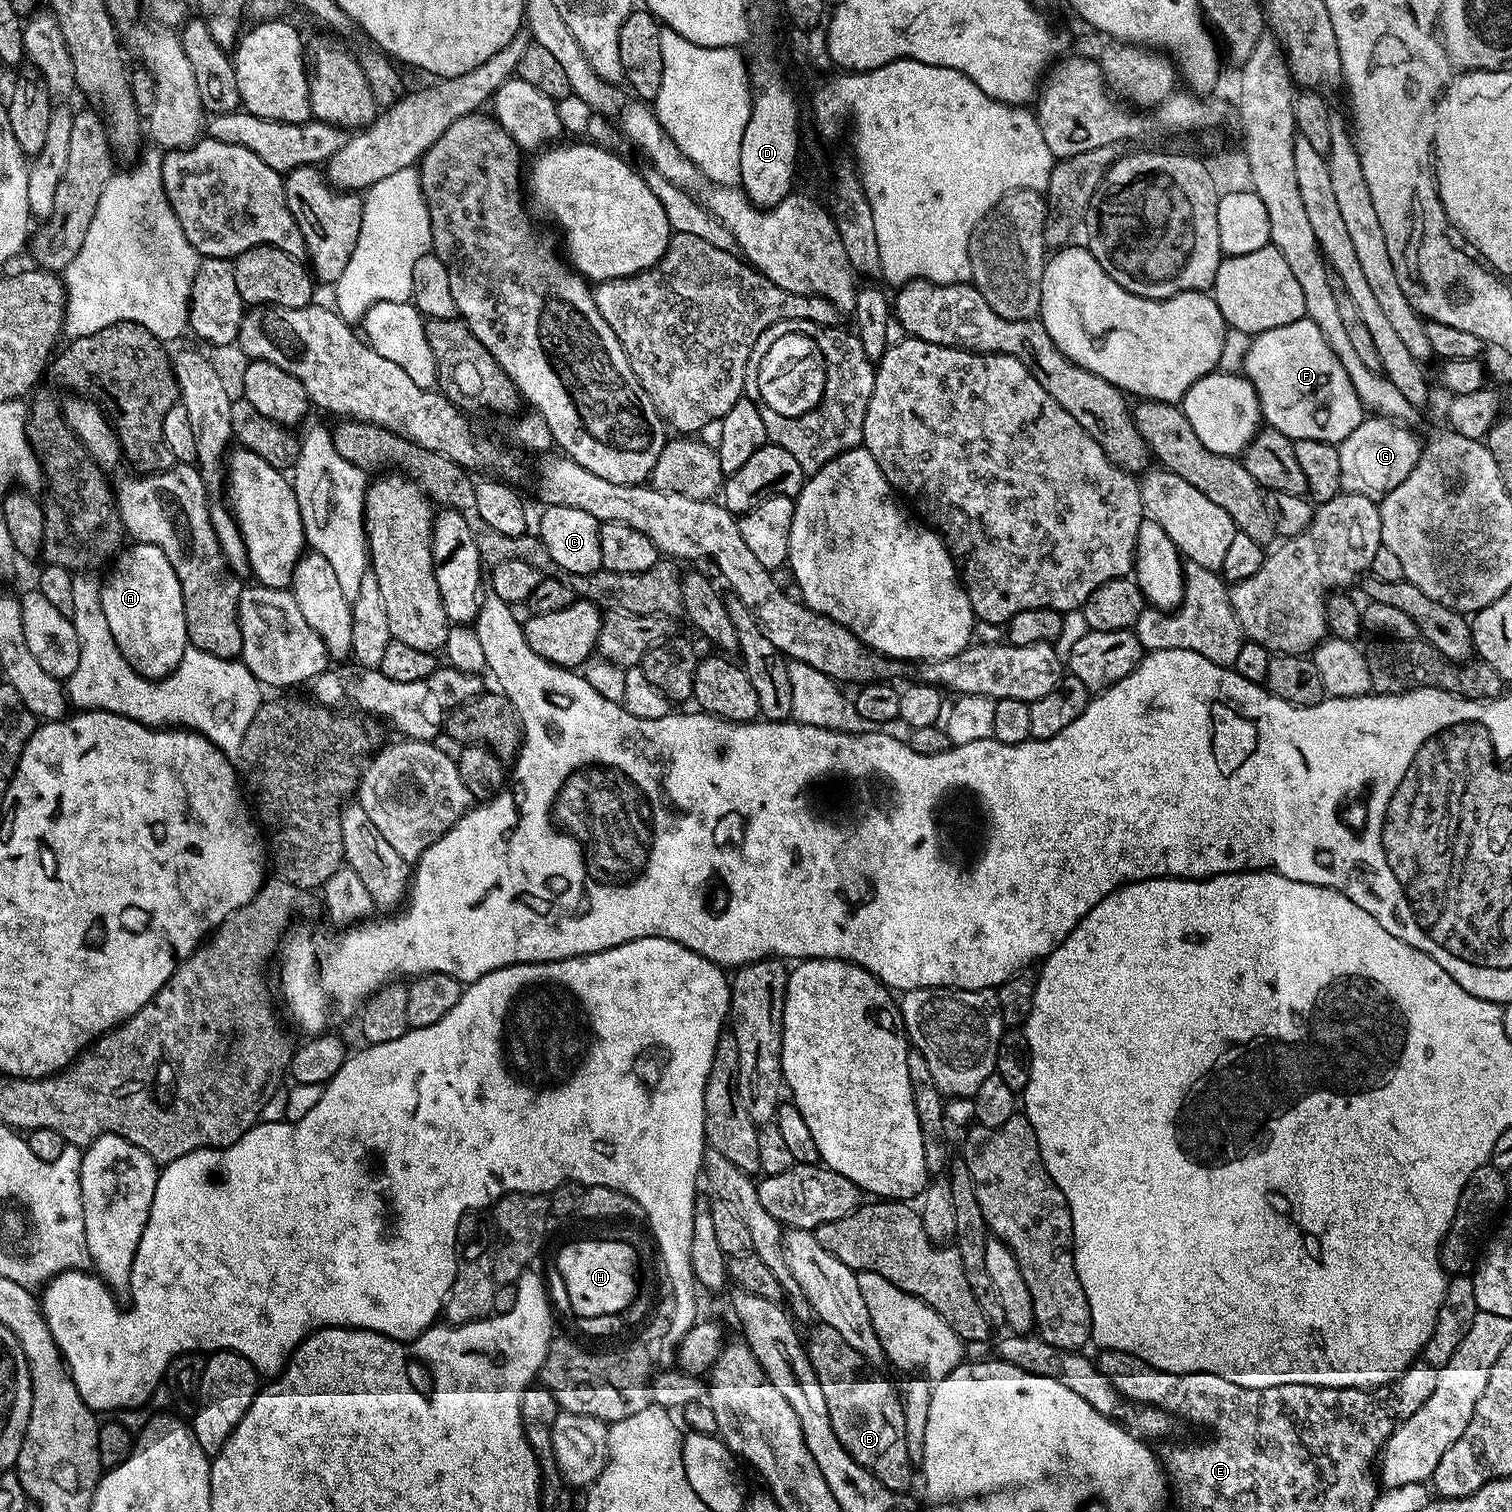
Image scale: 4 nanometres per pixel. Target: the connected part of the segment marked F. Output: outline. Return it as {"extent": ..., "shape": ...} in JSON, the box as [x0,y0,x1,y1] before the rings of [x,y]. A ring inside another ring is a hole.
{"extent":[1243,318,1366,445],"shape":[[[1307,318],[1274,330],[1257,332],[1244,356],[1243,375],[1254,386],[1267,427],[1298,440],[1340,445],[1366,419],[1364,403],[1354,392],[1346,366],[1330,348],[1322,330]]]}

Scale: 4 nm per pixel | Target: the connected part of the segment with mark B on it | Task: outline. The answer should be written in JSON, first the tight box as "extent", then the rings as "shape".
{"extent":[806,1323,914,1493],"shape":[[[822,1323],[815,1327],[806,1336],[806,1347],[814,1374],[818,1374],[822,1395],[826,1397],[830,1426],[834,1426],[834,1434],[838,1434],[838,1442],[842,1442],[846,1454],[850,1454],[858,1466],[870,1470],[886,1490],[907,1493],[914,1465],[908,1456],[904,1406],[897,1385],[895,1388],[882,1373],[876,1372],[880,1370],[862,1358],[838,1330]]]}

